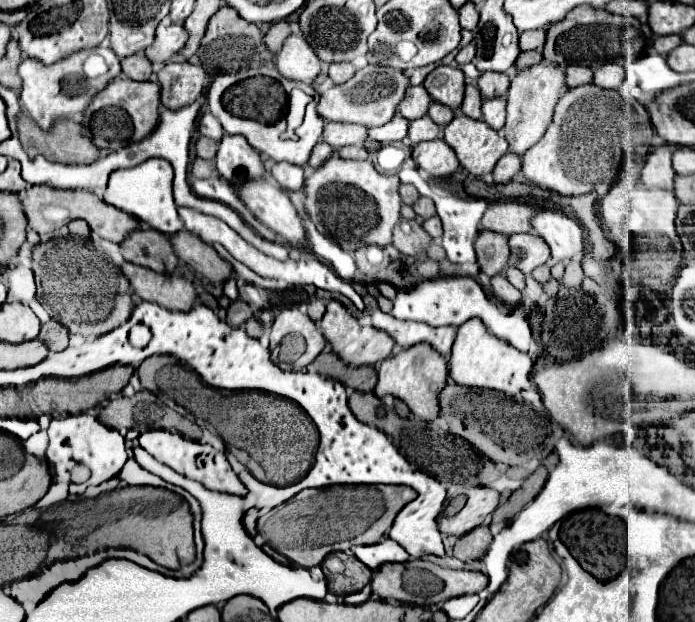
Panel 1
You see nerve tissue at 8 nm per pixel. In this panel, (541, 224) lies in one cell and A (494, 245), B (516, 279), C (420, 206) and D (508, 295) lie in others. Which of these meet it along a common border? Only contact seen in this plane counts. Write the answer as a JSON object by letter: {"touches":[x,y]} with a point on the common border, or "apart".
{"A":"apart","B":"apart","C":"apart","D":"apart"}

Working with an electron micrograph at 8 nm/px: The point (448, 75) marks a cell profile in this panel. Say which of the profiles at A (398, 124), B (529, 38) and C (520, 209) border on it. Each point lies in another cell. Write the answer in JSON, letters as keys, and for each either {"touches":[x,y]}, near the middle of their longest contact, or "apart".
{"A":"apart","B":"apart","C":"apart"}

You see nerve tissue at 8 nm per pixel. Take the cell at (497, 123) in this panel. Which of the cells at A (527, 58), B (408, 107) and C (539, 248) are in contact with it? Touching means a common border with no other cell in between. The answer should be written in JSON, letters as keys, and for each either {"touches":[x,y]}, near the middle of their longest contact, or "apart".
{"A":"apart","B":"apart","C":"apart"}

